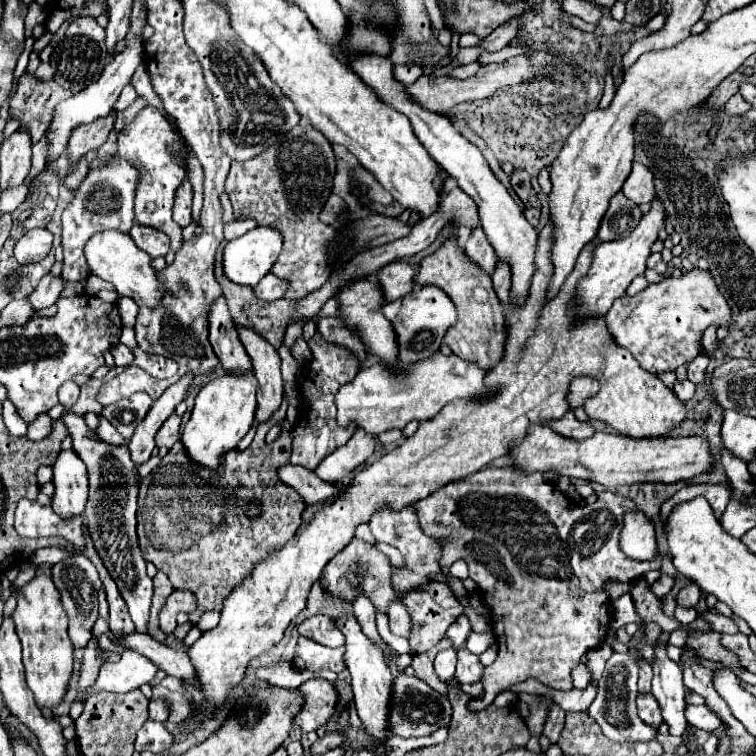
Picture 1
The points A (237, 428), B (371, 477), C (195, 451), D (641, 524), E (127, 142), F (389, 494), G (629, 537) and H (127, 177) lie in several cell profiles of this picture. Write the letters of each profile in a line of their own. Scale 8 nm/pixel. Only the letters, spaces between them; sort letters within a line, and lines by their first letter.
A C
B F
D G
E
H

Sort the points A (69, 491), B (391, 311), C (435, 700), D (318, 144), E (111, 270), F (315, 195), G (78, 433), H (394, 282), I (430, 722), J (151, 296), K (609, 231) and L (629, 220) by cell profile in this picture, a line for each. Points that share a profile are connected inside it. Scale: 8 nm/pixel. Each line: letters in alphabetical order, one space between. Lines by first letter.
A
B
C I
D F
E J
G
H
K L

